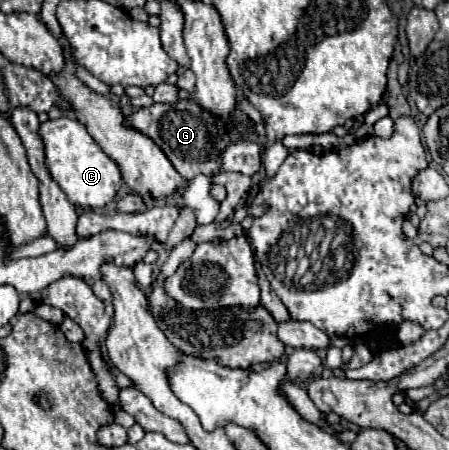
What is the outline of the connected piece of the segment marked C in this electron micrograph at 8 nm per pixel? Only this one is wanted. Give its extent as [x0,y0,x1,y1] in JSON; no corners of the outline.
[40,117,122,207]

